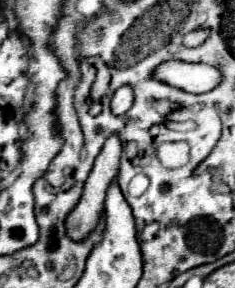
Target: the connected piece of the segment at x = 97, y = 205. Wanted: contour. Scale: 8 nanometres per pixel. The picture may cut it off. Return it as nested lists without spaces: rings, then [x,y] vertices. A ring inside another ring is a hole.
[[[117,133],[109,135],[99,157],[95,159],[93,171],[83,187],[81,201],[65,219],[67,237],[73,241],[83,241],[99,223],[105,207],[103,199],[107,195],[107,187],[111,187],[111,179],[117,177],[121,157],[121,139]]]

